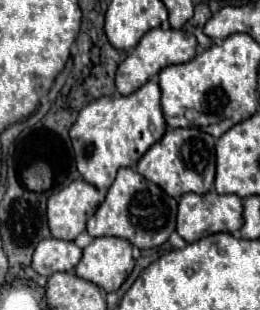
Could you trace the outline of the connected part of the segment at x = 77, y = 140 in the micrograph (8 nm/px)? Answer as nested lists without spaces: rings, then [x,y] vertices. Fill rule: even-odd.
[[[149,80],[129,96],[115,94],[93,100],[79,112],[77,122],[73,124],[69,134],[79,174],[89,184],[99,188],[99,192],[107,192],[117,176],[117,170],[123,166],[135,168],[137,160],[147,152],[147,148],[165,134],[159,84],[155,80]]]

